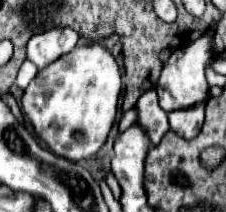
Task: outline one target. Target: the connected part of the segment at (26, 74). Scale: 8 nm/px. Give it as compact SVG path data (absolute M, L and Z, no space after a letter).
M26 59L24 63L22 63L22 67L20 67L20 71L18 71L18 79L16 79L16 85L20 87L20 89L26 89L26 85L36 77L36 73L38 73L38 69Z

